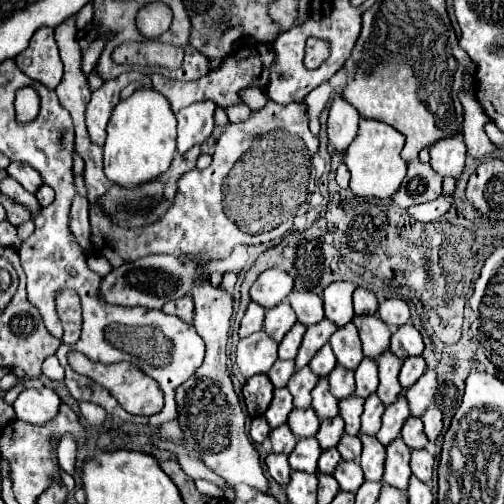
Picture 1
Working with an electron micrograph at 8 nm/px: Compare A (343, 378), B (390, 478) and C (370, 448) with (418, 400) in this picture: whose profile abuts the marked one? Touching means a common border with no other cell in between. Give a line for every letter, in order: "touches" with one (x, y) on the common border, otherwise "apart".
A: apart
B: apart
C: apart

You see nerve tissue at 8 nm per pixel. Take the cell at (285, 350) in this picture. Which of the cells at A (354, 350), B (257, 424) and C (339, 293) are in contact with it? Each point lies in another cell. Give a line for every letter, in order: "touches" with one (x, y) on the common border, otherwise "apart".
A: apart
B: apart
C: apart

